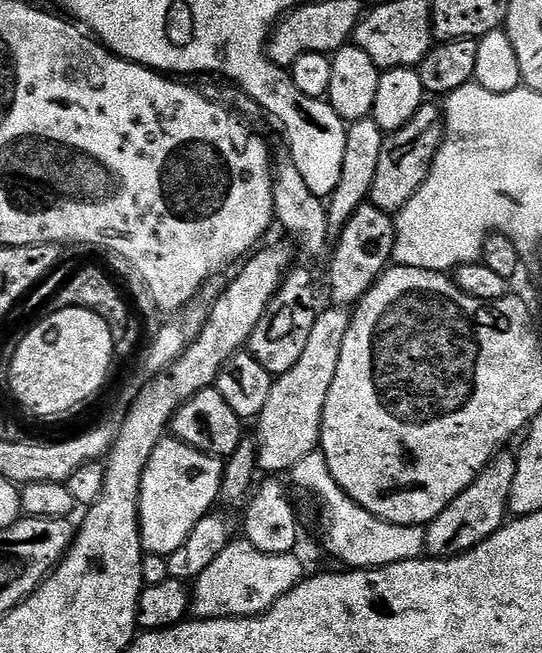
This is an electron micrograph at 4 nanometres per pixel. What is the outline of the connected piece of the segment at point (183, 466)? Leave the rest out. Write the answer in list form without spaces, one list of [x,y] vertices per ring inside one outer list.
[[[165,438],[154,446],[150,462],[142,474],[140,487],[140,540],[145,553],[167,556],[198,526],[202,517],[217,507],[224,477],[221,461],[175,438]]]

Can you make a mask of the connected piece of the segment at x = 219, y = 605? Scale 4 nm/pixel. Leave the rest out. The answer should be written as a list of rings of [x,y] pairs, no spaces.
[[[233,539],[195,580],[191,589],[191,611],[202,620],[261,616],[278,602],[278,598],[294,590],[294,586],[305,579],[304,564],[298,557],[291,552],[266,554],[249,540]]]

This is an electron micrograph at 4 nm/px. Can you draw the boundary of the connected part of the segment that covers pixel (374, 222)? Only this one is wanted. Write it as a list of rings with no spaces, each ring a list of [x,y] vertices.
[[[371,202],[362,205],[351,216],[350,222],[340,232],[335,241],[336,249],[331,249],[332,261],[328,264],[328,288],[332,291],[331,303],[336,306],[355,306],[360,299],[376,285],[376,280],[384,273],[385,268],[389,267],[392,260],[392,251],[396,241],[396,222],[387,212],[378,210]]]

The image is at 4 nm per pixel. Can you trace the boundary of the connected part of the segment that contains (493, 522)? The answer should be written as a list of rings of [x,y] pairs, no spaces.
[[[501,450],[492,457],[492,461],[484,467],[426,526],[426,542],[424,543],[427,555],[432,558],[447,558],[450,556],[460,556],[464,552],[469,552],[474,546],[486,542],[490,534],[494,534],[509,519],[508,503],[510,502],[510,490],[514,490],[514,474],[516,473],[516,456],[508,453],[508,450]]]

